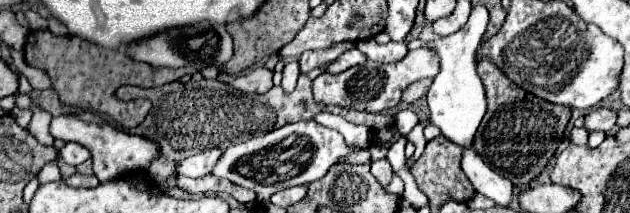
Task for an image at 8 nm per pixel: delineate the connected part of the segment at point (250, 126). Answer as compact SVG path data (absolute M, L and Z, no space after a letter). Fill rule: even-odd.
M300 74L296 90L284 92L282 86L270 88L266 94L244 94L228 84L222 84L218 80L190 80L186 84L172 82L164 84L160 88L138 88L138 86L120 86L116 90L116 98L120 100L134 100L134 98L150 98L152 110L148 114L148 128L156 126L156 136L148 136L158 142L160 146L160 158L150 166L150 176L160 186L166 186L170 178L176 178L176 164L202 148L228 148L236 142L250 140L254 136L262 136L274 128L280 128L290 122L308 120L320 114L322 110L328 110L332 114L344 116L352 124L364 124L372 132L390 128L394 124L392 114L364 114L352 108L320 108L312 100L312 80L306 74Z

